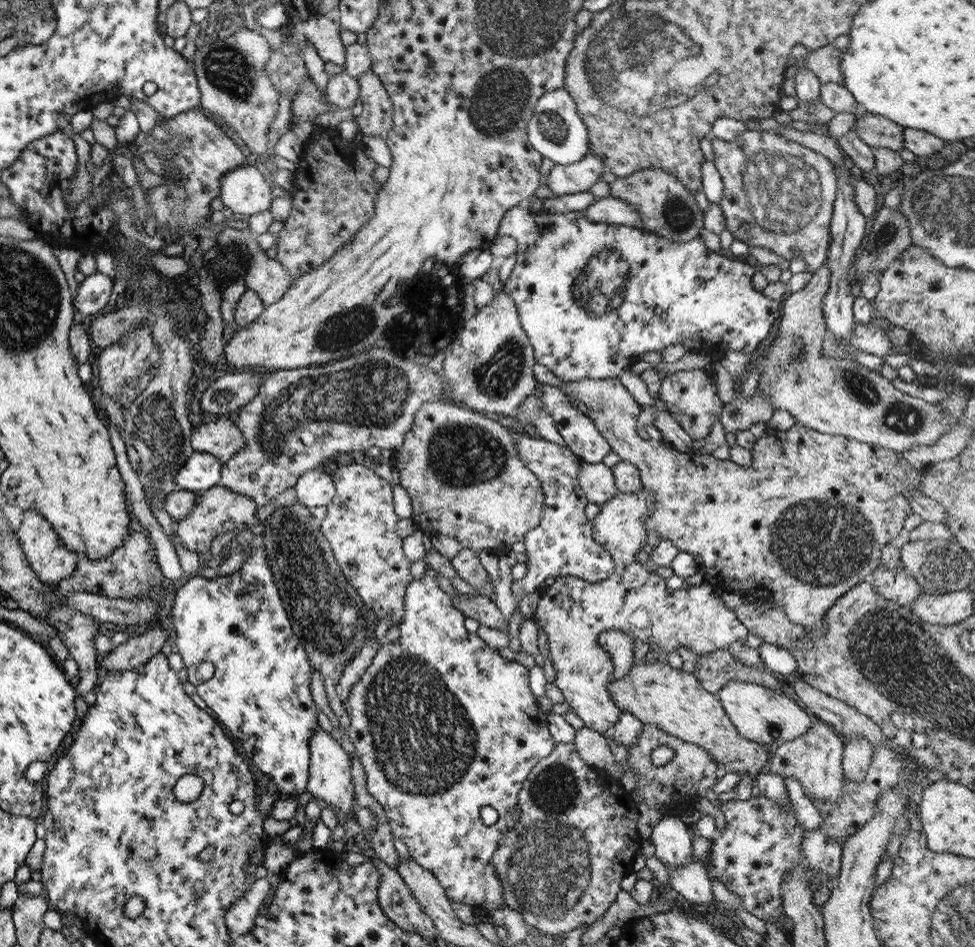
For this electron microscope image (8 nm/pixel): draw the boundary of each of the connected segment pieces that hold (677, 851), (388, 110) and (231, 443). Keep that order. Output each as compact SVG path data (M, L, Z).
M676 815L661 816L648 837L655 858L664 866L683 866L692 860L690 838L686 825Z
M369 69L357 78L358 101L361 105L355 123L361 134L380 136L385 139L393 126L392 104L382 83L373 70Z
M233 416L229 419L209 417L204 424L193 427L190 445L195 452L214 456L220 464L225 464L230 456L244 449L245 439L235 426Z

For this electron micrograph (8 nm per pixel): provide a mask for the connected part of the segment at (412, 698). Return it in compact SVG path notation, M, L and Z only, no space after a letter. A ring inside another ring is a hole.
M425 565L425 567L427 567L425 576L415 581L412 580L406 586L403 618L398 625L399 638L394 643L385 641L383 646L377 649L371 664L367 666L359 680L349 688L349 694L344 700L343 706L349 717L349 726L346 731L362 770L365 771L369 795L384 811L393 838L403 842L407 854L415 861L415 864L425 868L425 871L437 880L443 887L450 903L465 904L471 908L478 921L487 921L487 914L505 907L502 899L505 886L493 870L492 854L498 847L498 840L509 830L509 827L513 826L513 822L516 822L513 820L513 816L509 815L509 811L515 811L517 793L519 793L522 782L526 780L532 767L541 761L541 758L546 758L556 744L548 735L546 715L537 712L535 697L528 687L527 669L515 661L506 661L498 651L482 641L476 633L465 631L464 614L453 606L449 596L439 588L433 576L433 570L429 566ZM483 806L489 806L497 811L496 821L489 826L485 826L479 817L479 811Z

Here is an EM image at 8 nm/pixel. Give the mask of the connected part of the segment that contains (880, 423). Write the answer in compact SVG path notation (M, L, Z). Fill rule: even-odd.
M824 262L811 273L809 283L802 290L781 301L775 338L758 366L756 390L763 399L775 411L789 413L796 424L896 453L909 447L929 446L951 426L959 424L959 420L948 418L941 407L903 394L880 373L857 364L854 359L830 359L821 355L821 338L827 334L821 306L828 284L829 267ZM798 346L802 353L792 357Z

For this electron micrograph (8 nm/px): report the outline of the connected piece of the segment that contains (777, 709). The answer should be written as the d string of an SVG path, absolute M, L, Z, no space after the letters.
M730 680L716 692L715 696L719 699L730 723L737 729L737 733L760 746L768 744L779 746L783 742L791 741L807 732L814 720L814 717L789 693L771 690L752 682Z

